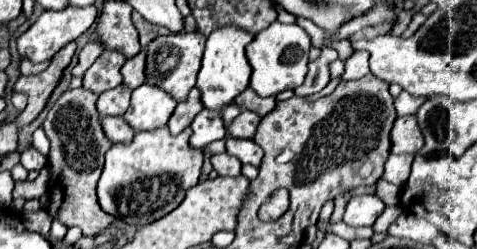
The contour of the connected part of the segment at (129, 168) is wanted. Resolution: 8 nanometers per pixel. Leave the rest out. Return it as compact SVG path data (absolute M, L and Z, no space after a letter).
M161 126L157 130L137 132L129 144L113 144L105 154L105 166L97 182L99 206L107 214L133 224L135 220L149 224L169 214L183 200L185 192L199 182L203 150L189 146L191 134L191 128L185 128L179 136L173 136L167 126Z

